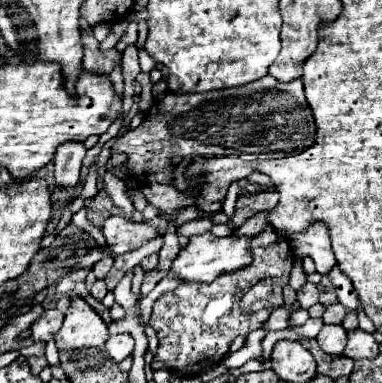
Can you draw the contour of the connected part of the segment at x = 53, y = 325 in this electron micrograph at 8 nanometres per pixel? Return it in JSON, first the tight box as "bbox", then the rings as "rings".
{"bbox":[30,309,64,342],"rings":[[[46,309],[44,315],[40,315],[30,327],[32,338],[40,342],[52,340],[62,326],[62,321],[64,321],[64,313],[60,313],[58,309]]]}

